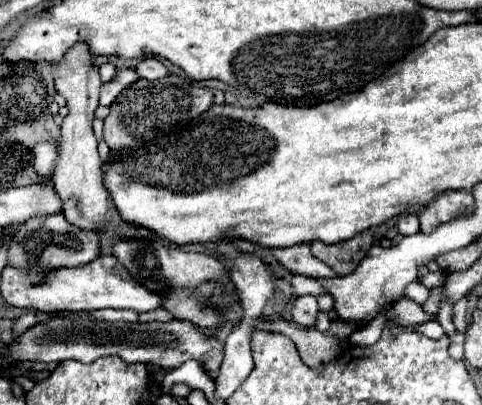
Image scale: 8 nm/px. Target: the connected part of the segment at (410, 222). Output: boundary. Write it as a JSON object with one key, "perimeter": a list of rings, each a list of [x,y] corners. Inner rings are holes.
{"perimeter":[[[405,214],[405,216],[399,218],[399,222],[397,222],[397,230],[399,230],[403,236],[417,234],[417,232],[419,232],[419,218],[417,218],[415,214]]]}

